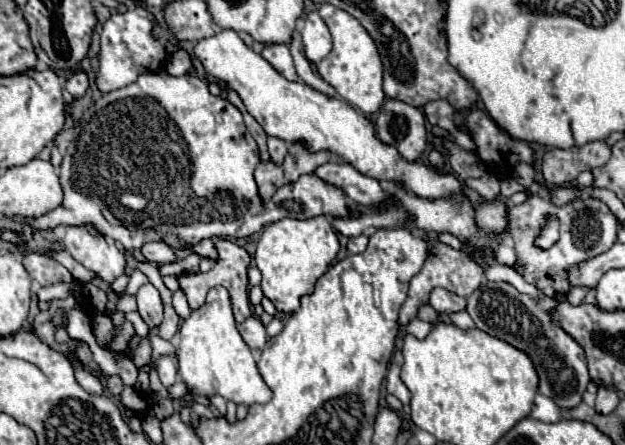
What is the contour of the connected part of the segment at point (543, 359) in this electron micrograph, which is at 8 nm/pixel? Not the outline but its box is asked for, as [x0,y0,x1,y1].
[467,280,591,408]

